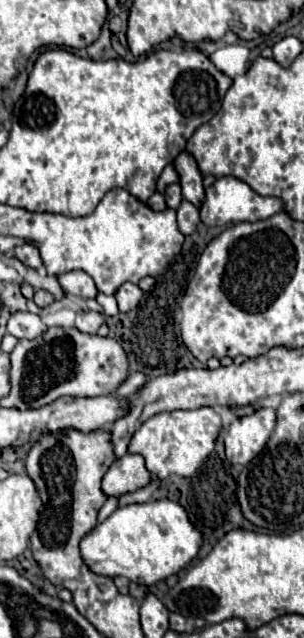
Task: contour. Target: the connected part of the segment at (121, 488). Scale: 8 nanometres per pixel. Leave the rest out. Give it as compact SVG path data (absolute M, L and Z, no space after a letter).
M127 453L125 457L115 459L115 463L105 473L103 491L109 497L119 497L123 493L131 493L149 485L149 481L151 473L147 471L143 457Z

